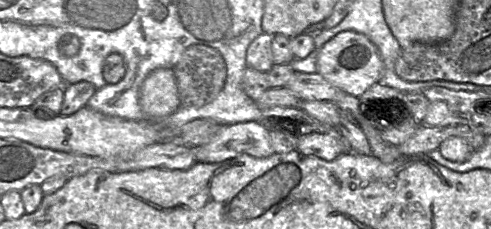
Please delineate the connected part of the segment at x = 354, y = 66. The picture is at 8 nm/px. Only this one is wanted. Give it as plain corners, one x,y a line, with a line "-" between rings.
347,30
325,43
317,56
317,73
341,91
358,97
370,86
378,84
384,64
376,45
364,34

